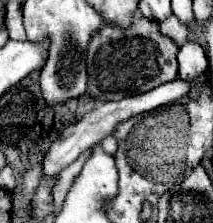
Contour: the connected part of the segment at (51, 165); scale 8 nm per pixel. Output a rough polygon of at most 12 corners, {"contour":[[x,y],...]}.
{"contour":[[196,82],[102,102],[52,142],[44,176],[60,172],[132,116],[182,98]]}

